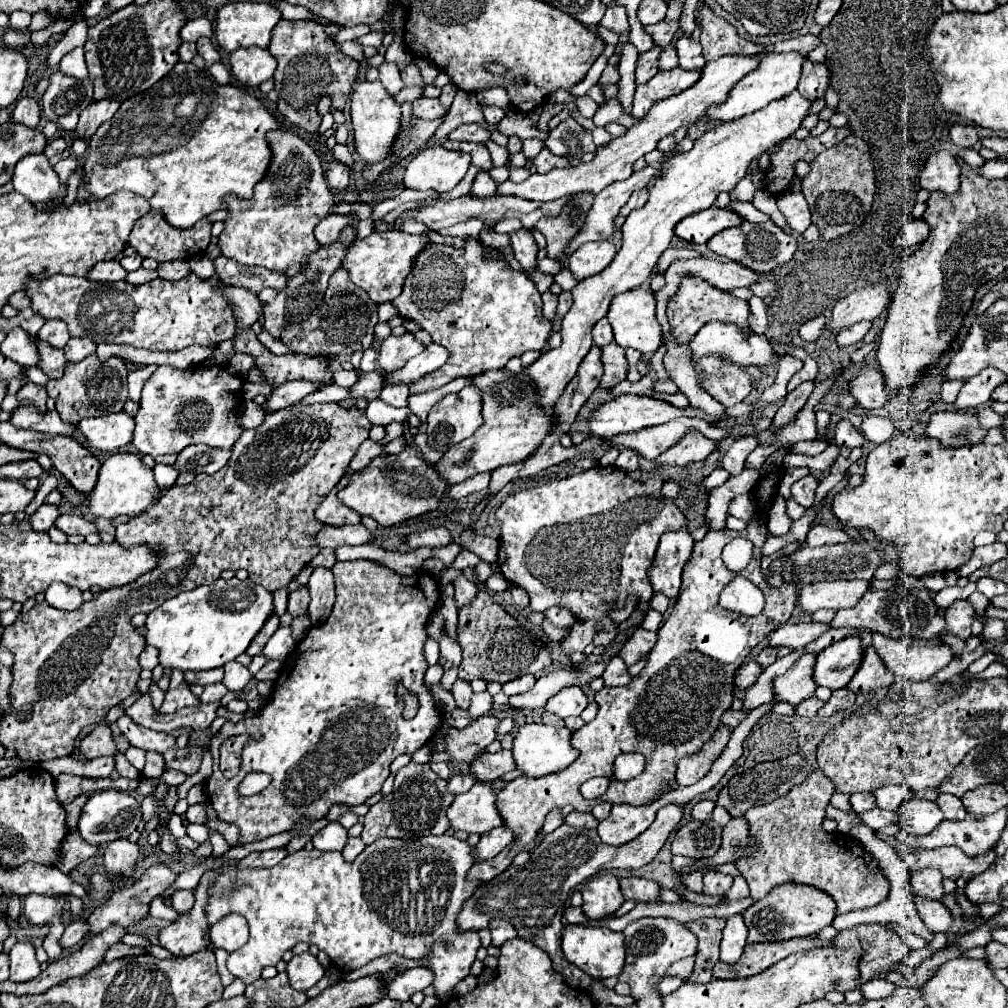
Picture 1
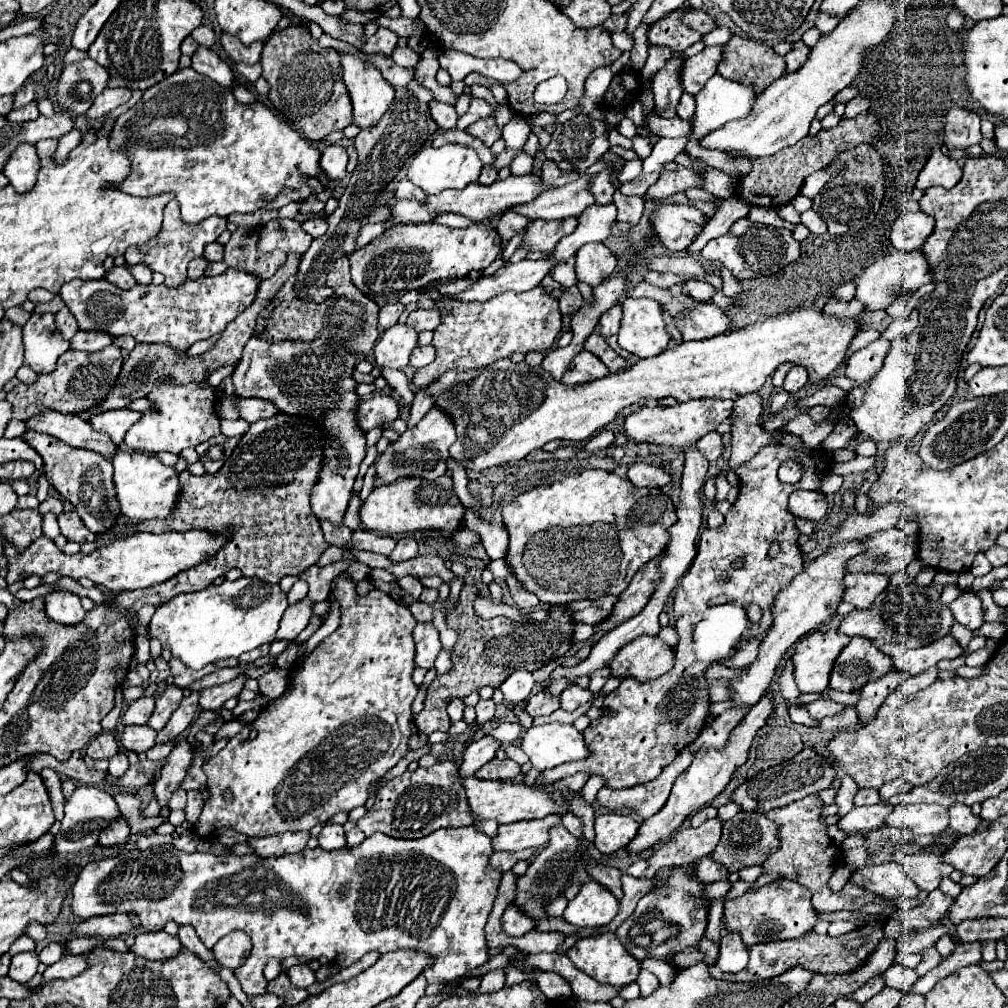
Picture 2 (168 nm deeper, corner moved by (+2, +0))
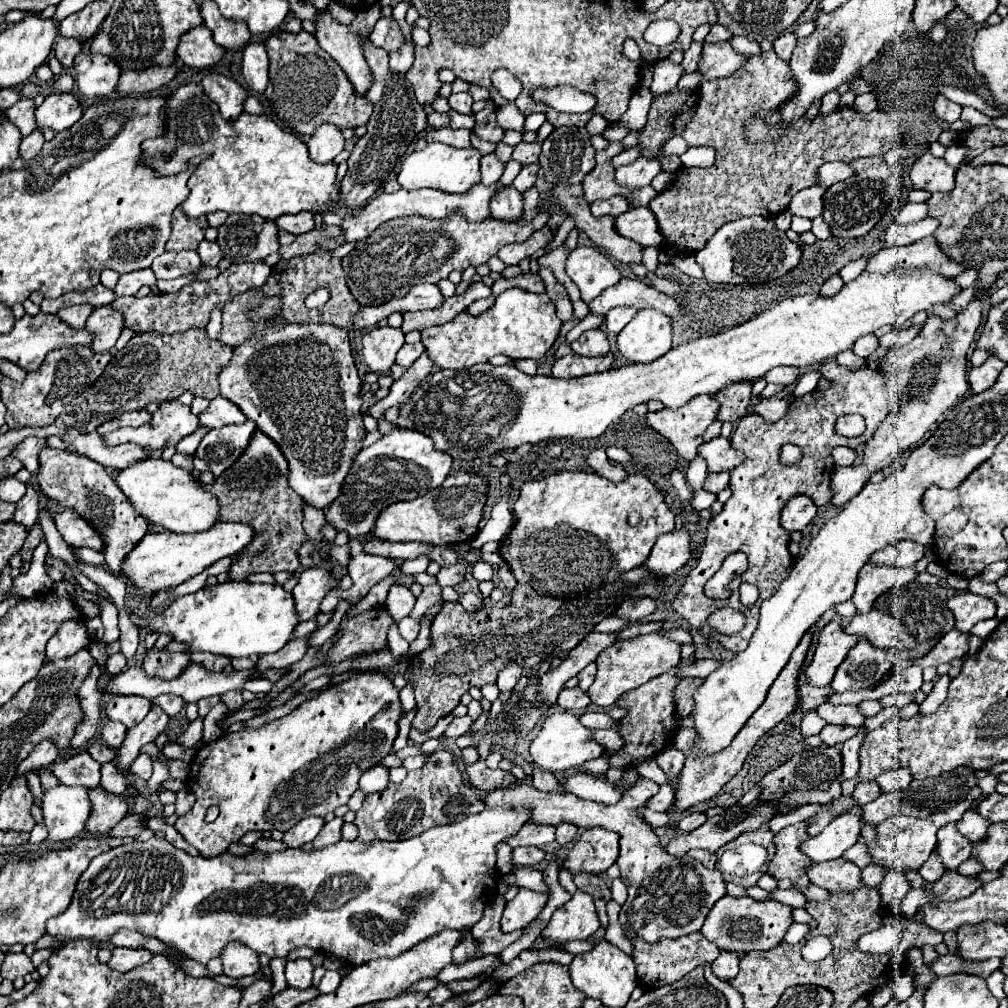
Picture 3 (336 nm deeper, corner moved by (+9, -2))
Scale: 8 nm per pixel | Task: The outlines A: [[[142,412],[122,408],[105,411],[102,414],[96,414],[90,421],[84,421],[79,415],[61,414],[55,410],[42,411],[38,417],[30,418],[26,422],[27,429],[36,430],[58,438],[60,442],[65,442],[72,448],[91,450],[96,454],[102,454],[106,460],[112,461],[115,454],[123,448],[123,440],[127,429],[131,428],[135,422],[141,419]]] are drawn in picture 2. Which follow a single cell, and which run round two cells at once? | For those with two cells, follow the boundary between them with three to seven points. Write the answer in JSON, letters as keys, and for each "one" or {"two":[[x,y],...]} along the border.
{"A":{"two":[[90,421],[89,423],[95,429],[103,431],[121,448]]}}

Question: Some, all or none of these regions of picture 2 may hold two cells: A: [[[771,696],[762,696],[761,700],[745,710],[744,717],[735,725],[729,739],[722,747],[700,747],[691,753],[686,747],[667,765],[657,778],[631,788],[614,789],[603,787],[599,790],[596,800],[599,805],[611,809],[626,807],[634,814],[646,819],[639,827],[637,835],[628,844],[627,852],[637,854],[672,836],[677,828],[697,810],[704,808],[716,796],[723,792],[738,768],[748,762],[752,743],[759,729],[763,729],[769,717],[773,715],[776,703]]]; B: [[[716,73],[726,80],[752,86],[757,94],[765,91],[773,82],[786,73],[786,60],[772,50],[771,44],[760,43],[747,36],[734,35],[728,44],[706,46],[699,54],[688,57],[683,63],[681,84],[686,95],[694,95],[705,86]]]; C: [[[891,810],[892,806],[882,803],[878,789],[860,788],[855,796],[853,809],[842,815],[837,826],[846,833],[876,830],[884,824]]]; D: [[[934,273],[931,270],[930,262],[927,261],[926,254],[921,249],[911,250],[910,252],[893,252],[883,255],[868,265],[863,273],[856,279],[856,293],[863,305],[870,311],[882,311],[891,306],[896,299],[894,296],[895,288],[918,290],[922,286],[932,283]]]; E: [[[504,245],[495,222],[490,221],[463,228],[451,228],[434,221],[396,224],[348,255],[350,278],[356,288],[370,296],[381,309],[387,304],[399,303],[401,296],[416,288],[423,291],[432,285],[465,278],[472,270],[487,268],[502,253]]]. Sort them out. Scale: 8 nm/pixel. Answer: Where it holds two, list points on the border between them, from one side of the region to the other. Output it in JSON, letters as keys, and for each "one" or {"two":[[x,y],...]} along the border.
{"A":{"two":[[694,753],[690,763],[674,780],[668,798],[661,808],[646,819]]},"B":{"two":[[723,45],[724,56],[718,64],[717,72]]},"C":{"two":[[881,803],[867,805],[854,807]]},"D":"one","E":"one"}

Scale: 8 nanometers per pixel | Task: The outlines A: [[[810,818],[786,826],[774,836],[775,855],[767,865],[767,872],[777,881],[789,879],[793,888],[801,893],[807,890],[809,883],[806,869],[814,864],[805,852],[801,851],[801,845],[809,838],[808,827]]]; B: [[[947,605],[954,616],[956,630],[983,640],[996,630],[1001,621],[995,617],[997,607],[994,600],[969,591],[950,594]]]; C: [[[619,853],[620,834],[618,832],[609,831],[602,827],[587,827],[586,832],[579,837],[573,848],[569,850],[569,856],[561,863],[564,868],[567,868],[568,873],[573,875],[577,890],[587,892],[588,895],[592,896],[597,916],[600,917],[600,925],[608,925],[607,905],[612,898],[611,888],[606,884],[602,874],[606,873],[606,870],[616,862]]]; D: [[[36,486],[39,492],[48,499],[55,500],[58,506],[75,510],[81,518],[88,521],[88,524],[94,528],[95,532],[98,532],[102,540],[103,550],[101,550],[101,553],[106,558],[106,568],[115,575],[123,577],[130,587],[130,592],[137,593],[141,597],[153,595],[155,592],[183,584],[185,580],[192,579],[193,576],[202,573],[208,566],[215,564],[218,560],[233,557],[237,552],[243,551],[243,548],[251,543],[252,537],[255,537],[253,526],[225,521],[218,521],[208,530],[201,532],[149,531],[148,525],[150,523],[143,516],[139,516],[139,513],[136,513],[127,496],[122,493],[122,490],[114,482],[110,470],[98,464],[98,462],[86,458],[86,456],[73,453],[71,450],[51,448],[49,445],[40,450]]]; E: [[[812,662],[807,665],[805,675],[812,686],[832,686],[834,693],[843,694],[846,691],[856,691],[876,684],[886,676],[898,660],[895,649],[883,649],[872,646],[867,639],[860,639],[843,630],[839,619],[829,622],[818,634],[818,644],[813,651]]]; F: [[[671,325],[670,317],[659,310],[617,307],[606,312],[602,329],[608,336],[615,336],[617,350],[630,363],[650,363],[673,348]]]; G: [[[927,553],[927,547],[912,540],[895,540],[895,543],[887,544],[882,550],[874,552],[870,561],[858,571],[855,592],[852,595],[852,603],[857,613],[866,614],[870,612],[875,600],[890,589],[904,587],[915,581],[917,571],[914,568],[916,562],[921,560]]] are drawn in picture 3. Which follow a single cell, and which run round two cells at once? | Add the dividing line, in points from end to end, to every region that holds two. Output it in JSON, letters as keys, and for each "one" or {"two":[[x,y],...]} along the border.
{"A":"one","B":{"two":[[994,616],[980,619],[969,630],[971,633]]},"C":{"two":[[601,874],[577,871],[573,875]]},"D":{"two":[[149,531],[121,560],[120,574]]},"E":{"two":[[861,639],[847,652],[839,663],[831,677],[830,684]]},"F":{"two":[[639,309],[628,323],[616,336]]},"G":{"two":[[869,561],[876,564],[913,567]]}}

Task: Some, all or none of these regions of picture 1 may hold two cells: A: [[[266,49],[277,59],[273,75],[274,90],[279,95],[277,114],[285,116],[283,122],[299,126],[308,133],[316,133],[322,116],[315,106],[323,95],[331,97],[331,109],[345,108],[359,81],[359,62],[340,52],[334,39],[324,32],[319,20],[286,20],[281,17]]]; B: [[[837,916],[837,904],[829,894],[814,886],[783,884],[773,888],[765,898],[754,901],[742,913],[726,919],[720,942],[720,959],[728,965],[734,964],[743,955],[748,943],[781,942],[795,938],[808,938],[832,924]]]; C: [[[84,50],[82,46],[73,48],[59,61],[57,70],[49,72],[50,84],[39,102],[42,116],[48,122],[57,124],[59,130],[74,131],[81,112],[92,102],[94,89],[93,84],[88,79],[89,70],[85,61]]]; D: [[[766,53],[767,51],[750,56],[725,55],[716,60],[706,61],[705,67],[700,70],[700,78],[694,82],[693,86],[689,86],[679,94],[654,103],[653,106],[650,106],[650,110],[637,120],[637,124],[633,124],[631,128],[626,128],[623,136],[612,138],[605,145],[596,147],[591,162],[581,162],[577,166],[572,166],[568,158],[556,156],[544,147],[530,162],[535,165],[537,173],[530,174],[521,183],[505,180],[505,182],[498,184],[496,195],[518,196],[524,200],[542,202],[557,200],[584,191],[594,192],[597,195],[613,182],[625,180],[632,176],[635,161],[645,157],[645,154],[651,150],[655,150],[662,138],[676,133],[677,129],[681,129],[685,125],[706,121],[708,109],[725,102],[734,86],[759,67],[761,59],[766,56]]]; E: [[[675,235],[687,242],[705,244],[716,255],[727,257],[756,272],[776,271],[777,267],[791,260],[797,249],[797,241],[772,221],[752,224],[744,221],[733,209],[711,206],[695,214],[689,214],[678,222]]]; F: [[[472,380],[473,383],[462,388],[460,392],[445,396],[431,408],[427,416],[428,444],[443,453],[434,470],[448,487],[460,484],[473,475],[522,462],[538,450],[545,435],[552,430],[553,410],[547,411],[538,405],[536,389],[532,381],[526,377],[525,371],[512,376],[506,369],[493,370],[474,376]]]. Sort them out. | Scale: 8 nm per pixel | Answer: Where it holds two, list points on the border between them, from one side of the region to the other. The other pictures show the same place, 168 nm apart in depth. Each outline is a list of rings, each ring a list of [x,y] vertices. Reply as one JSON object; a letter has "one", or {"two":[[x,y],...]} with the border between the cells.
{"A":"one","B":{"two":[[742,913],[743,923],[747,929],[747,943]]},"C":{"two":[[56,70],[73,77],[87,79]]},"D":{"two":[[569,166],[554,167],[546,172],[537,173]]},"E":{"two":[[744,221],[717,231],[705,242]]},"F":{"two":[[472,384],[481,392],[481,415],[483,421],[474,433],[451,446],[443,453]]}}

